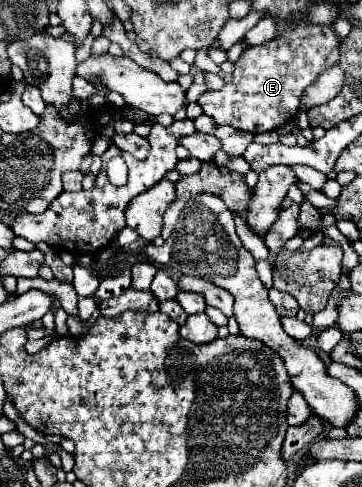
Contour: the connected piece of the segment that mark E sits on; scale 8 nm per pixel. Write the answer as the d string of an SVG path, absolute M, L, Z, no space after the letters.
M296 23L292 31L280 33L278 39L246 47L234 63L232 83L226 83L220 91L206 91L198 103L204 113L220 125L230 125L254 135L274 131L296 117L304 89L314 83L326 67L338 63L338 45L340 39L332 27Z

